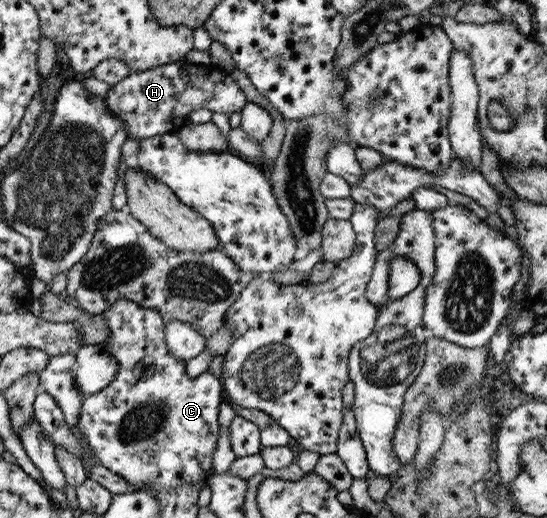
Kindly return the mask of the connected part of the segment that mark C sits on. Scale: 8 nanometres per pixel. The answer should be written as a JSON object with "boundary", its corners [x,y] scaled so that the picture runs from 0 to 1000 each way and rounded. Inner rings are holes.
{"boundary":[[[218,577],[183,608],[199,635],[199,653],[188,668],[210,693],[214,714],[203,739],[148,772],[144,807],[130,832],[144,840],[172,890],[218,915],[241,944],[276,942],[276,950],[294,950],[377,925],[388,913],[386,884],[400,844],[397,809],[400,776],[408,770],[402,730],[393,730],[378,714],[356,728],[340,722],[338,699],[320,693],[305,676],[291,602]]]}

